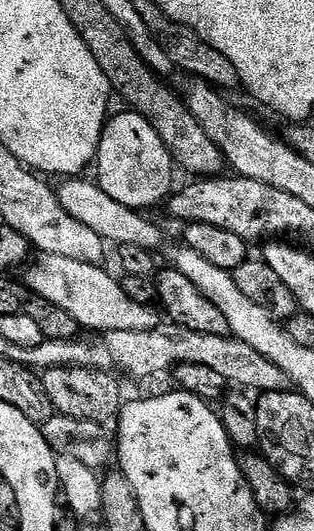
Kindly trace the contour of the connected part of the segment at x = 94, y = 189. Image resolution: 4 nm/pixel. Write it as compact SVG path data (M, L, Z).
M71 177L60 182L63 184L57 187L61 205L71 217L77 217L77 221L81 221L81 225L93 229L93 233L100 235L108 244L119 247L141 245L141 249L152 253L158 252L158 247L163 243L163 235L159 232L157 224L150 223L146 219L148 217L146 214L121 205L121 201L113 201L113 197L109 197L109 193L105 193L99 188L98 182L86 183L85 180L86 178L83 177Z

